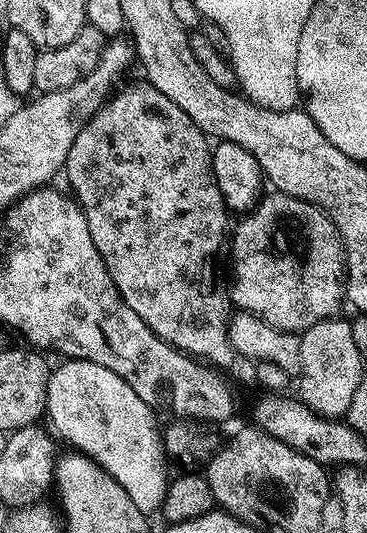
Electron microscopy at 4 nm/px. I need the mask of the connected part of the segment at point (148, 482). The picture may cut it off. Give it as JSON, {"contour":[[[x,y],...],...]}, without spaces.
{"contour":[[[74,357],[68,363],[63,363],[59,368],[52,370],[50,372],[49,378],[47,380],[47,409],[46,414],[51,415],[51,423],[64,435],[67,439],[72,439],[73,442],[79,443],[83,439],[83,447],[81,447],[82,454],[88,455],[90,459],[95,460],[100,467],[104,467],[105,470],[109,472],[112,477],[115,478],[120,485],[124,487],[125,490],[132,492],[135,496],[135,502],[139,504],[140,507],[144,509],[150,509],[150,507],[158,508],[162,504],[163,496],[166,495],[169,486],[169,474],[167,475],[167,458],[169,458],[168,452],[164,448],[164,432],[159,429],[159,423],[155,420],[156,412],[141,399],[137,397],[137,393],[121,379],[117,373],[113,373],[109,369],[105,369],[101,365],[96,363],[90,363],[85,361],[81,357]]]}

